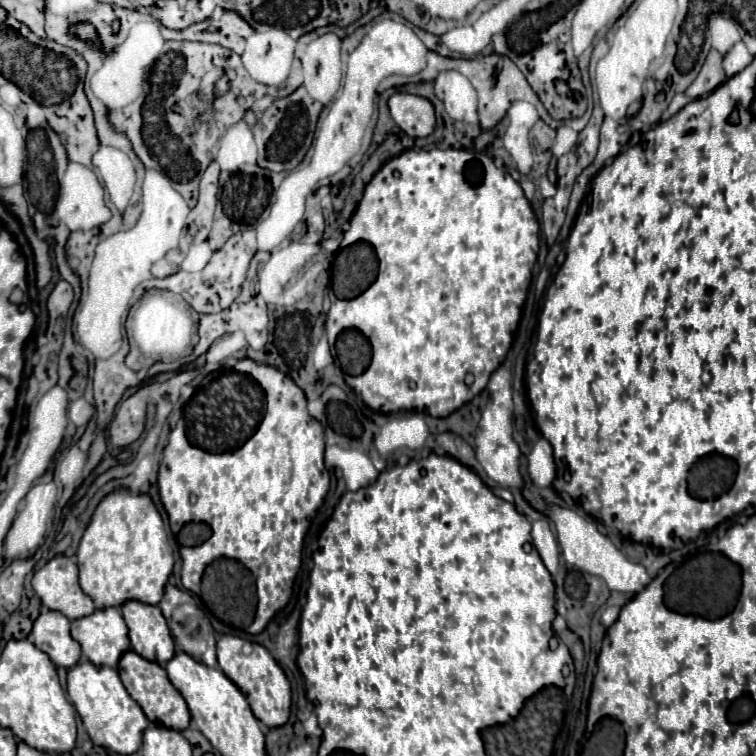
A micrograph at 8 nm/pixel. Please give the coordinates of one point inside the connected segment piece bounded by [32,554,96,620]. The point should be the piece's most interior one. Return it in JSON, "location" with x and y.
{"location":[56,583]}

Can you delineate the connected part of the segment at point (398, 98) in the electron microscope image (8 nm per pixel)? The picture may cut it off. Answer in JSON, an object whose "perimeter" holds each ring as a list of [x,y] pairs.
{"perimeter":[[[394,94],[388,100],[394,122],[412,138],[426,138],[434,130],[434,106],[420,96]]]}

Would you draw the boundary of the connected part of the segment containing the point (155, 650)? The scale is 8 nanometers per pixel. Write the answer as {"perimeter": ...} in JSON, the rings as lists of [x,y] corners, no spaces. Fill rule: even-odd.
{"perimeter":[[[128,600],[120,606],[120,610],[130,630],[128,638],[132,650],[142,658],[164,666],[174,656],[174,640],[160,608],[138,600]]]}

